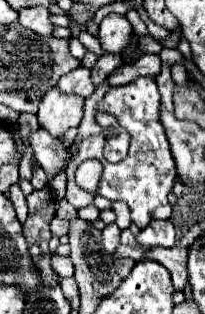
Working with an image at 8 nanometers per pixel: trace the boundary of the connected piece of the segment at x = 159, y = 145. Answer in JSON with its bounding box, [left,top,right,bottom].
[67,77,177,229]

